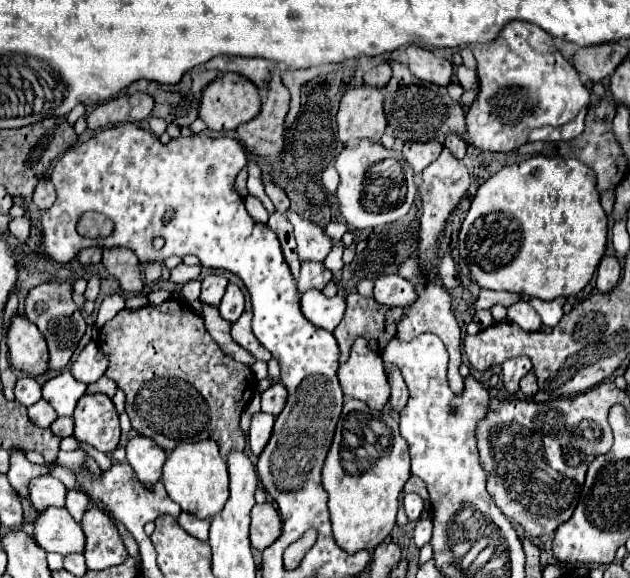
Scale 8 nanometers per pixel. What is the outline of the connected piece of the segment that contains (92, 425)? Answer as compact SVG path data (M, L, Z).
M85 393L77 407L75 407L75 437L79 441L85 441L89 445L93 445L97 451L103 451L103 453L111 453L117 443L119 443L119 435L121 435L121 429L119 429L119 415L115 411L115 405L109 397L103 397L101 393Z

